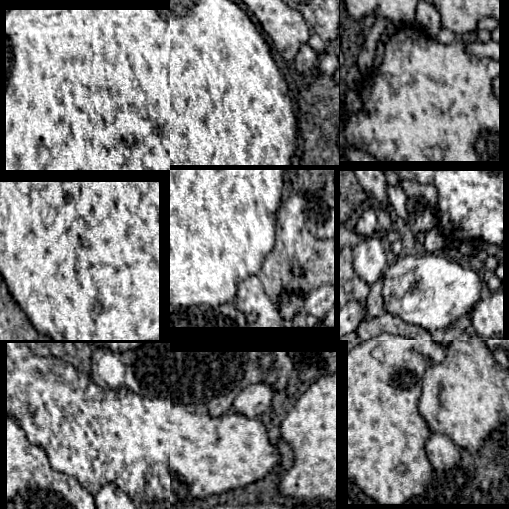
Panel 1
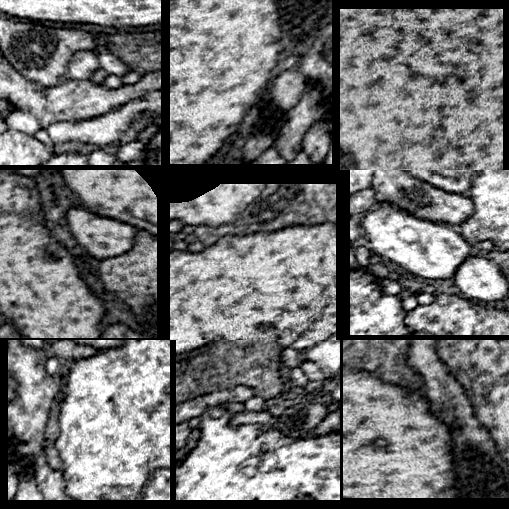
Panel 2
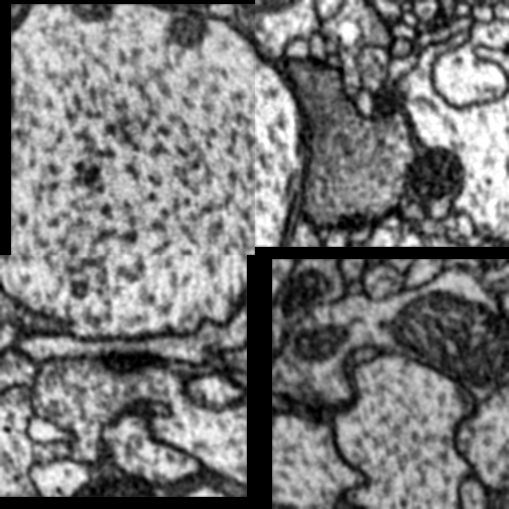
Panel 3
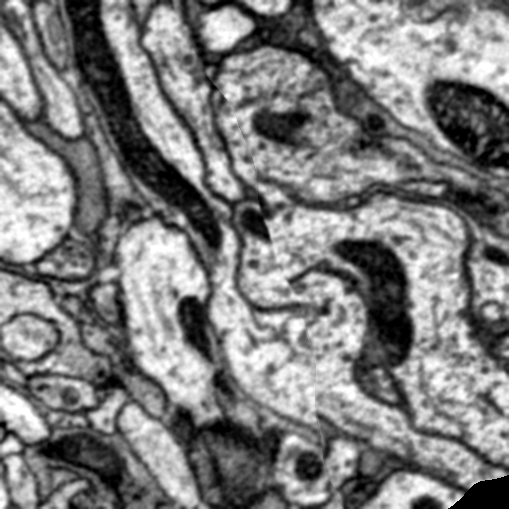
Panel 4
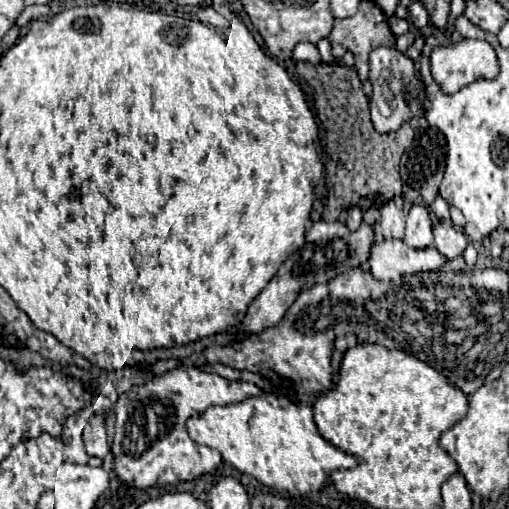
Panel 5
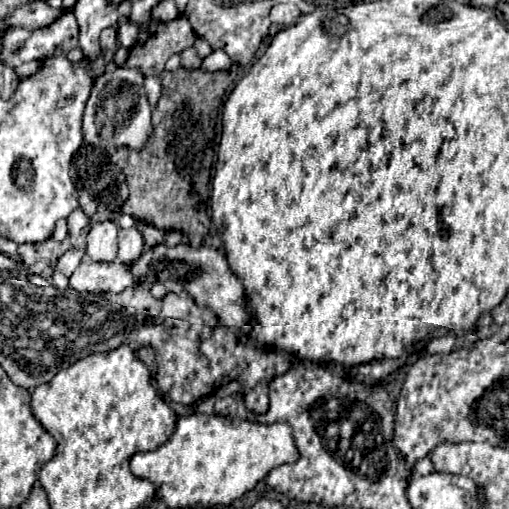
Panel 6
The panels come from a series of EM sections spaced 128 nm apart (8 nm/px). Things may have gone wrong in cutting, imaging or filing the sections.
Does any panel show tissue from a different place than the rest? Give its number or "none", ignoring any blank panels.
4

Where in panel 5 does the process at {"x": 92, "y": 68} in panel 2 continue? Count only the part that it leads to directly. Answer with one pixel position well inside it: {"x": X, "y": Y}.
{"x": 345, "y": 1}

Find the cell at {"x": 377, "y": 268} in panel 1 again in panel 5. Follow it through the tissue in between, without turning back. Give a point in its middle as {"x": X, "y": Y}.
{"x": 392, "y": 221}

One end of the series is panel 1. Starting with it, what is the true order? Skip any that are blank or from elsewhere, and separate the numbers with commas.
1, 2, 3, 5, 6

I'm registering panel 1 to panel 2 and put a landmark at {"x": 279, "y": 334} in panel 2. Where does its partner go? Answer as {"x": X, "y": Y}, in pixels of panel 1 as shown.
{"x": 79, "y": 196}

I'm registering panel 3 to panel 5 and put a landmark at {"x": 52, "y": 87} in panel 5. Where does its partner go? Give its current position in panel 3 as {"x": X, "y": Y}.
{"x": 60, "y": 70}

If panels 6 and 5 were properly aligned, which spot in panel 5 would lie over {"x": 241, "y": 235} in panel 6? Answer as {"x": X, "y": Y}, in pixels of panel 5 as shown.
{"x": 288, "y": 216}

